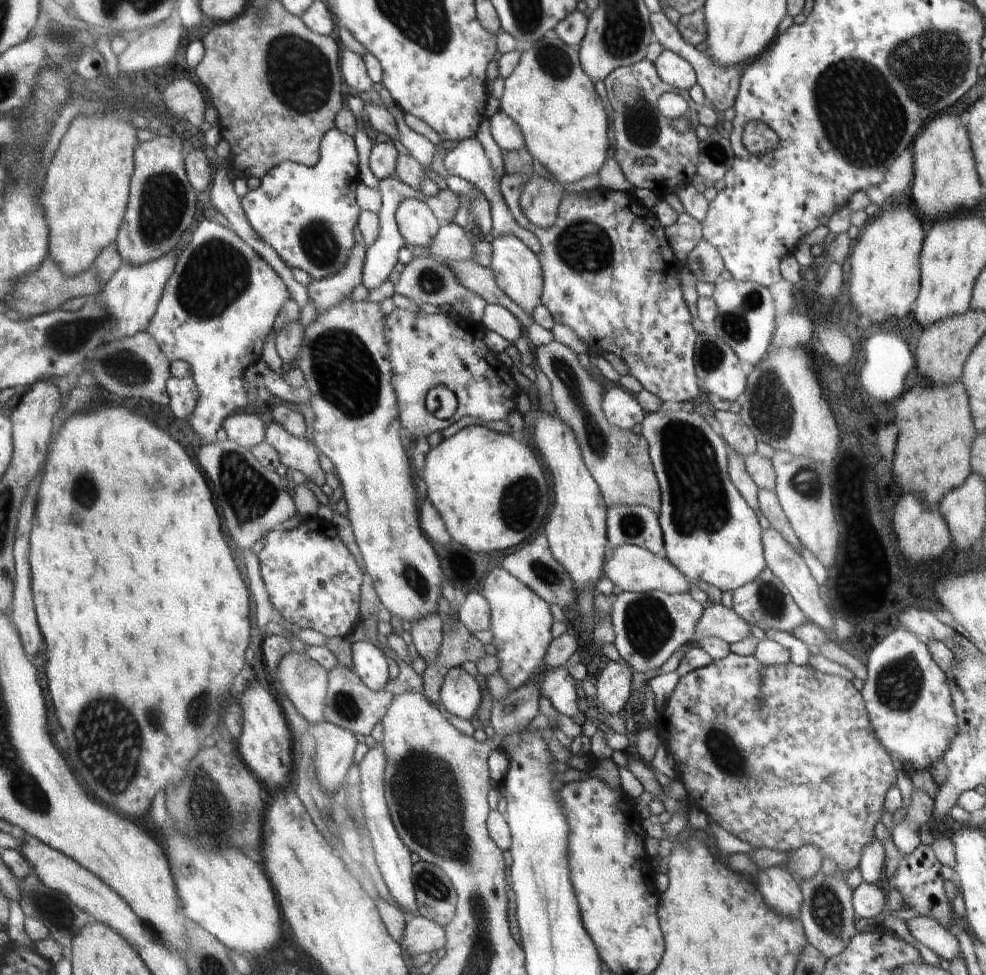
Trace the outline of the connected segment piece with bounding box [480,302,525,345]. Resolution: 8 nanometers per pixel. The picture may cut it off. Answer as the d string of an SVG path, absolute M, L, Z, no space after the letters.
M487 303L480 322L485 330L500 334L508 342L515 345L516 340L524 332L518 319L502 305Z

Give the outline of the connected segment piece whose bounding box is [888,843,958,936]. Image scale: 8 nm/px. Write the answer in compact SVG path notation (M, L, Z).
M920 843L918 848L916 848L912 854L900 858L898 867L896 868L894 875L888 879L888 882L890 886L893 886L899 891L900 896L905 903L904 907L906 907L908 910L913 910L917 915L934 919L936 922L939 922L946 930L952 932L952 934L956 936L958 931L956 927L953 927L953 929L948 929L952 919L955 919L955 915L952 911L950 900L948 897L946 897L944 890L945 880L942 878L942 875L940 875L941 865L942 864L938 858L936 858L935 852L933 851L931 845Z

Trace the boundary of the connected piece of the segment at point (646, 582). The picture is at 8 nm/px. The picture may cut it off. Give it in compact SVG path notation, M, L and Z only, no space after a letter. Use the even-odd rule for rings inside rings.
M631 543L613 548L608 556L604 564L605 577L622 591L635 593L662 591L669 595L689 593L689 580L666 556L652 554L637 544Z

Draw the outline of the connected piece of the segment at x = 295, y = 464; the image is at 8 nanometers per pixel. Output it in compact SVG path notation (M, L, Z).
M272 421L266 426L263 440L279 454L283 471L302 472L308 483L317 490L325 484L325 472L318 461L318 450L308 439L296 438Z

